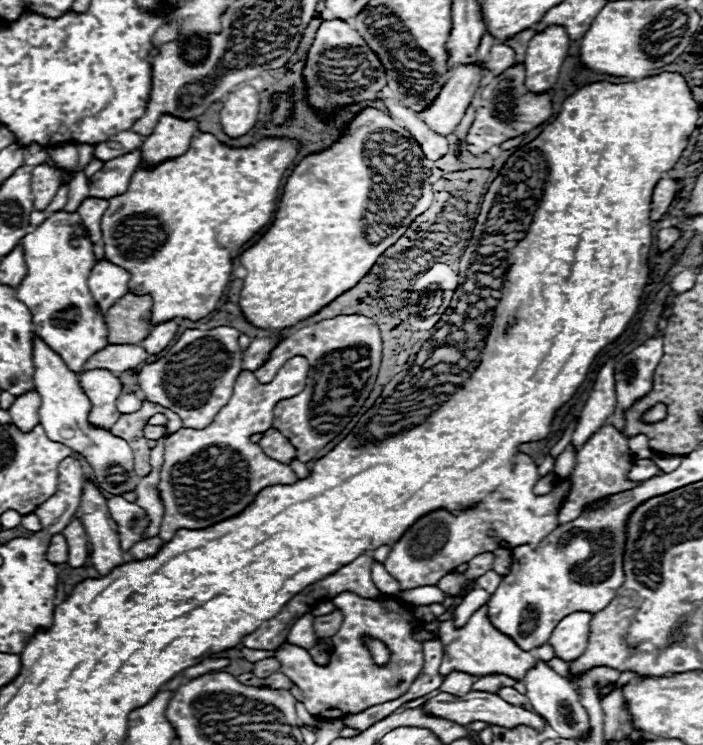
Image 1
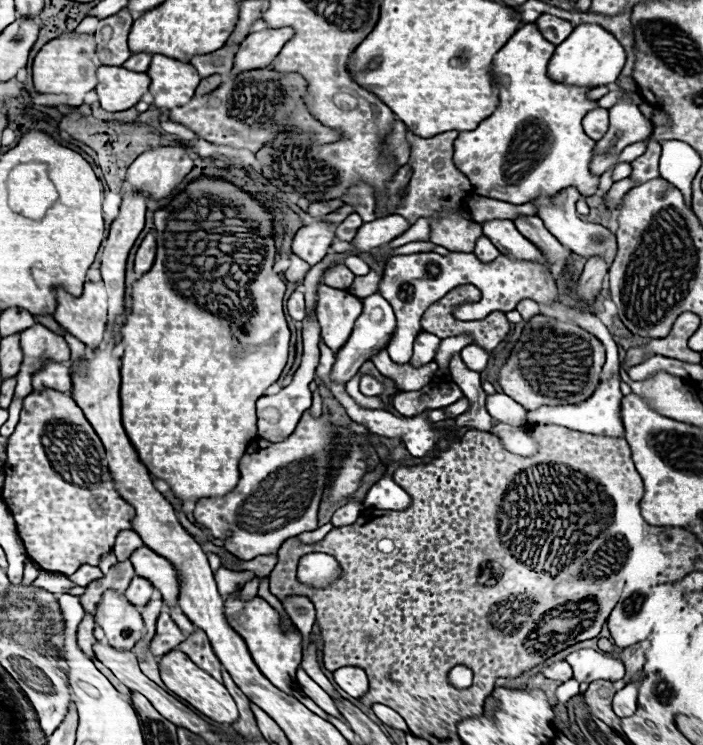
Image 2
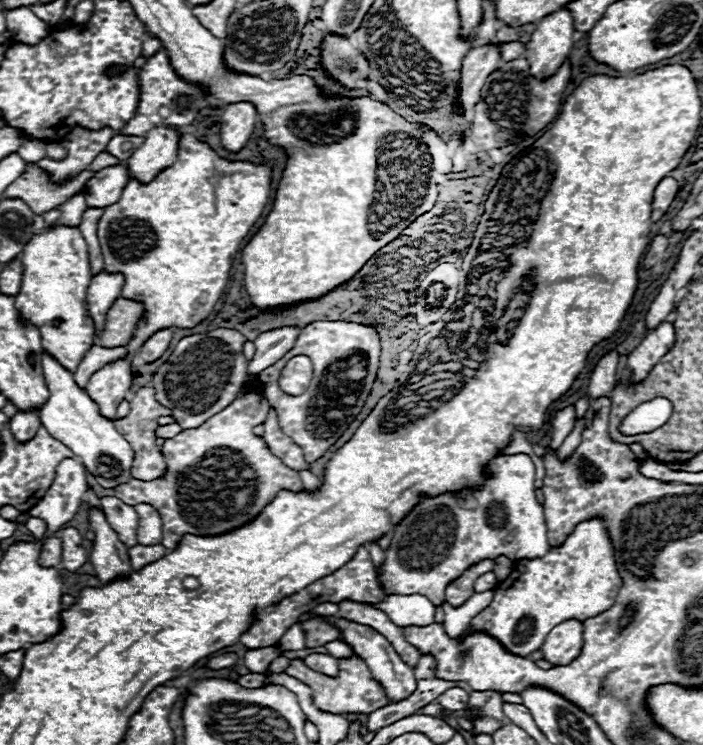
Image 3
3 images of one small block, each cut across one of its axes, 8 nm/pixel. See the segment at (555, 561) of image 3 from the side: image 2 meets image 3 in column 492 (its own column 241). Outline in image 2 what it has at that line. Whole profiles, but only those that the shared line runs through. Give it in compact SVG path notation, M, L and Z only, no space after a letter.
M232 592L224 598L224 616L228 624L232 624L232 628L236 628L236 632L240 632L240 636L244 638L260 672L264 672L264 676L282 692L294 692L296 668L300 666L302 658L302 636L298 634L298 630L284 630L278 610L260 596L252 600L242 600L238 592Z

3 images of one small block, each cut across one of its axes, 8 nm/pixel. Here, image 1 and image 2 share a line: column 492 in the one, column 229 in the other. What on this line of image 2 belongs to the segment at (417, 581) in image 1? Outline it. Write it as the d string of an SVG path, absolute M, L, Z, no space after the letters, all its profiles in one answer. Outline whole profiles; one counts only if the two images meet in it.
M304 412L288 440L278 444L254 440L240 460L238 486L220 498L200 498L194 510L196 522L210 528L214 538L224 540L226 550L241 560L276 554L284 540L304 530L316 530L318 504L330 480L330 452L336 444L336 434L336 426L326 414L312 418L310 412Z

